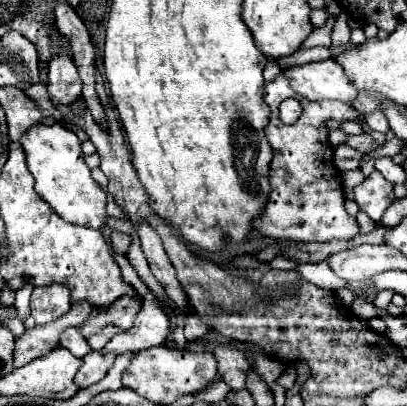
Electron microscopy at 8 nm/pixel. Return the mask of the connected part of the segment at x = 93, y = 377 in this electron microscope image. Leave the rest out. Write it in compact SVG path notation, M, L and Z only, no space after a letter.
M101 350L89 352L83 358L83 364L77 372L77 386L87 388L91 384L97 384L107 374L107 370L113 366L115 358L117 358L117 354L113 354L113 352L105 352L105 354Z

